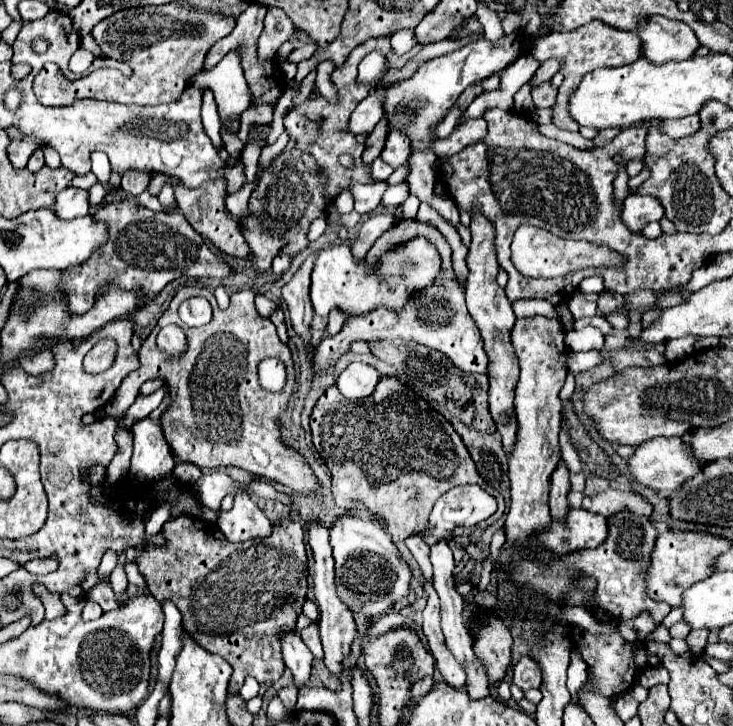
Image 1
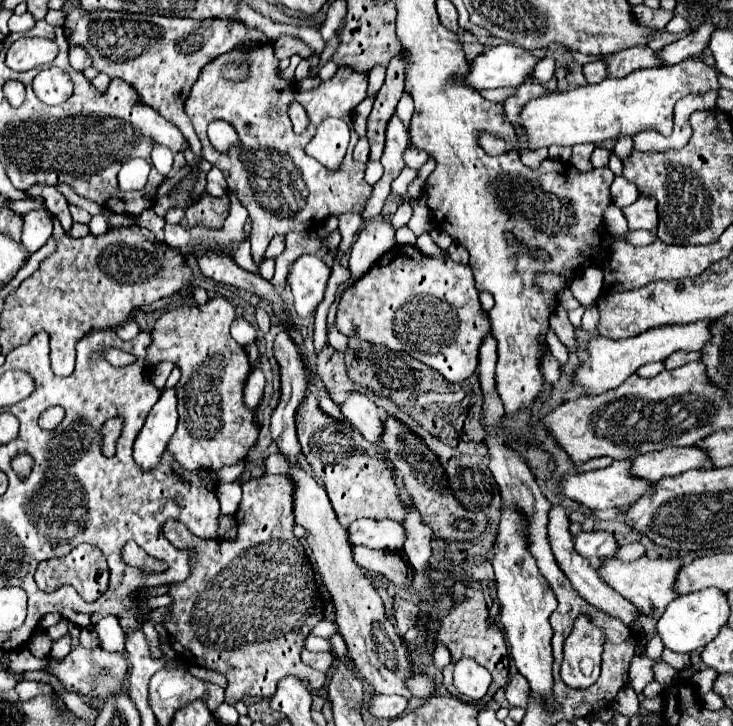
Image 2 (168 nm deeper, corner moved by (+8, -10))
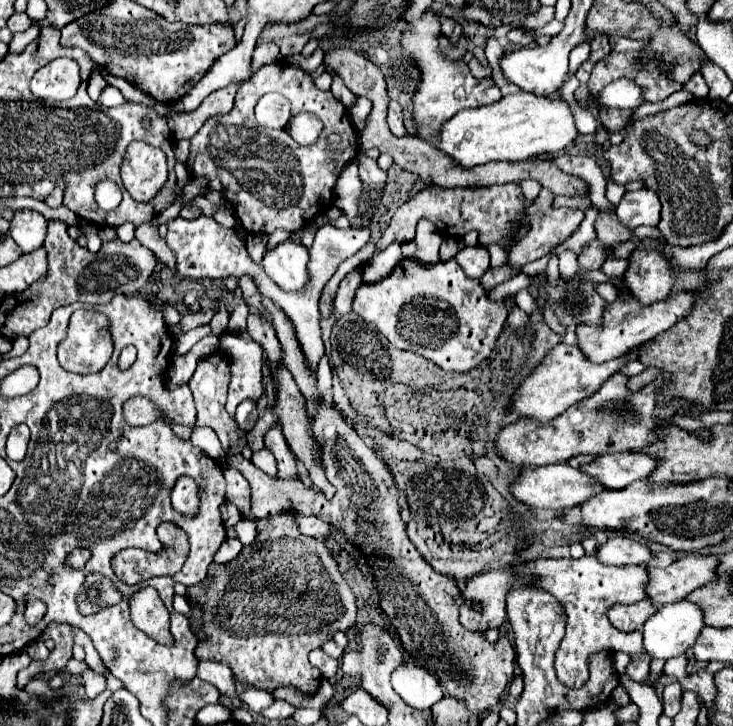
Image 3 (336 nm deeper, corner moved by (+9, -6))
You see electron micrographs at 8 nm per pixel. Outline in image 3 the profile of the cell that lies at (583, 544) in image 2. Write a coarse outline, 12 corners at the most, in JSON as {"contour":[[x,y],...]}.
{"contour":[[612,536],[596,548],[602,564],[650,562],[650,550],[628,536]]}

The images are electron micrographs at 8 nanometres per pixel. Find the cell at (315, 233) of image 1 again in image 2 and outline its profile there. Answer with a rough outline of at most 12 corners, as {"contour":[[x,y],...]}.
{"contour":[[285,236],[271,240],[264,258],[277,258],[285,248]]}

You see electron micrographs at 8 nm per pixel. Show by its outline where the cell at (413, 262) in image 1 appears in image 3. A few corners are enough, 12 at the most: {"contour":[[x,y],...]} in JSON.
{"contour":[[286,240],[266,252],[262,268],[282,290],[310,282],[310,254]]}

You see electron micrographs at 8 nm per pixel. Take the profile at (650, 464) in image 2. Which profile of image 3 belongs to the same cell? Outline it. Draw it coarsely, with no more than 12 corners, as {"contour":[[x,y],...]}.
{"contour":[[646,452],[598,456],[580,470],[614,490],[658,466]]}

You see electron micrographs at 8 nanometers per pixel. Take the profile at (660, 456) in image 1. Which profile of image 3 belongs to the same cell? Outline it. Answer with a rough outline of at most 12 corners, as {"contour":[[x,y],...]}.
{"contour":[[568,464],[522,468],[512,494],[566,510],[606,492]]}

